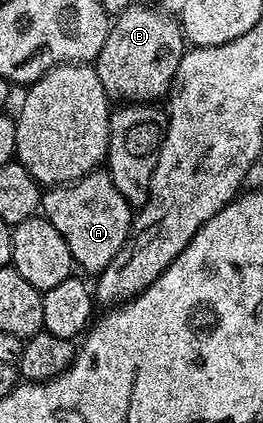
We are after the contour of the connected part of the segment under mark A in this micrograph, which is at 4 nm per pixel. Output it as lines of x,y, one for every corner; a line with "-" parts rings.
98,168
84,174
79,180
65,186
51,186
42,193
40,213
53,225
67,242
74,263
86,270
89,276
96,276
117,258
117,253
129,238
135,217
129,202
115,188
112,173

